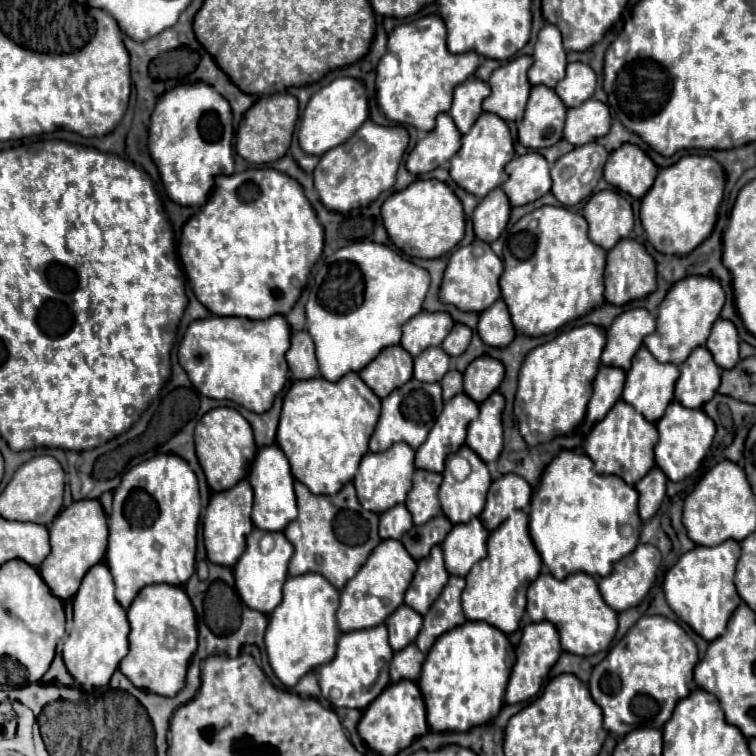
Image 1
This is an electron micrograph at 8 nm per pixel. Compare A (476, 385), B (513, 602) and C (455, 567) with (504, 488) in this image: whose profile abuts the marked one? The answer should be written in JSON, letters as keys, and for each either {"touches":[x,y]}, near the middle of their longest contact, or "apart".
{"A":"apart","B":{"touches":[507,518]},"C":{"touches":[483,524]}}

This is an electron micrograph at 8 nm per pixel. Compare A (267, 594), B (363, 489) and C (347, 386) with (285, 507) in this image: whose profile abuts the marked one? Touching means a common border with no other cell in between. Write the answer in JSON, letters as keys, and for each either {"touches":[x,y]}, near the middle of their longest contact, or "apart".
{"A":{"touches":[267,531]},"B":"apart","C":{"touches":[287,459]}}

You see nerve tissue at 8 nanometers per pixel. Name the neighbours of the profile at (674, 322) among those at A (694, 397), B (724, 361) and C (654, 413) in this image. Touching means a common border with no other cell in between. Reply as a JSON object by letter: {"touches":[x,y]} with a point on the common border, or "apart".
{"A":{"touches":[690,353]},"B":{"touches":[710,331]},"C":{"touches":[658,359]}}

